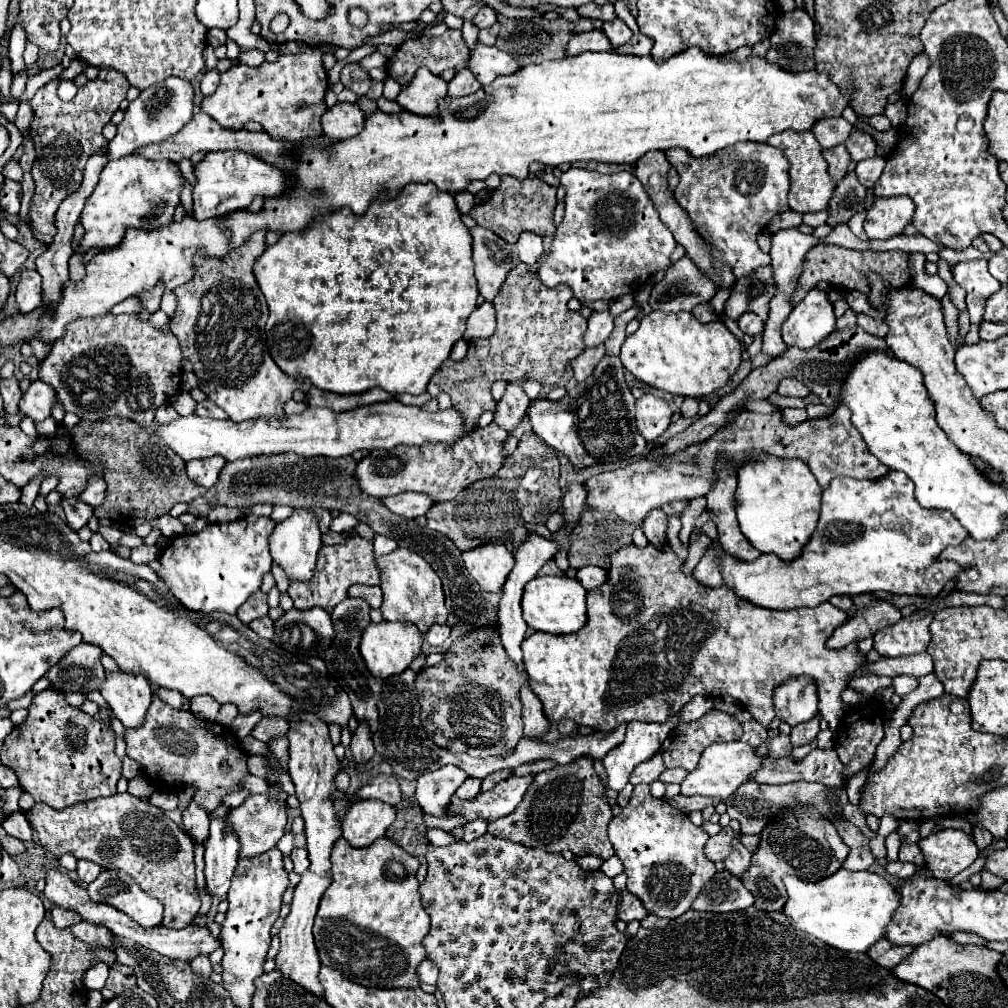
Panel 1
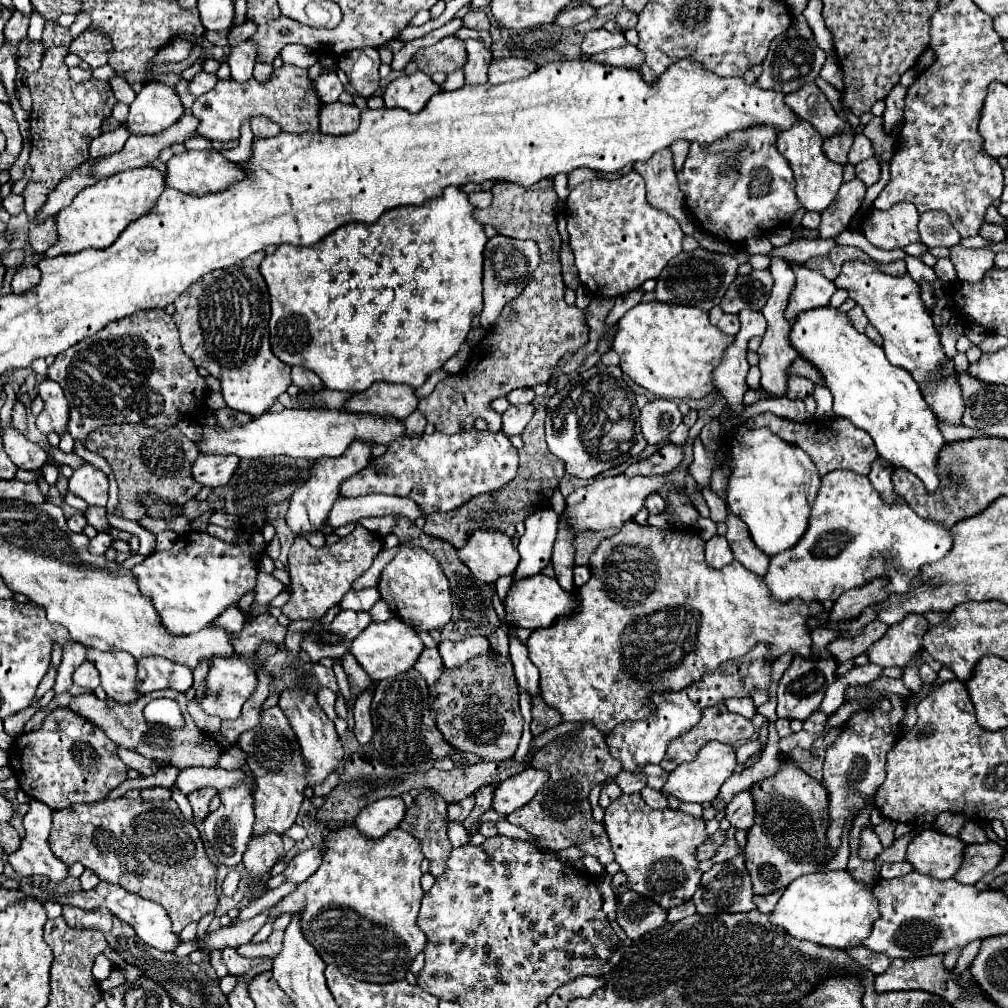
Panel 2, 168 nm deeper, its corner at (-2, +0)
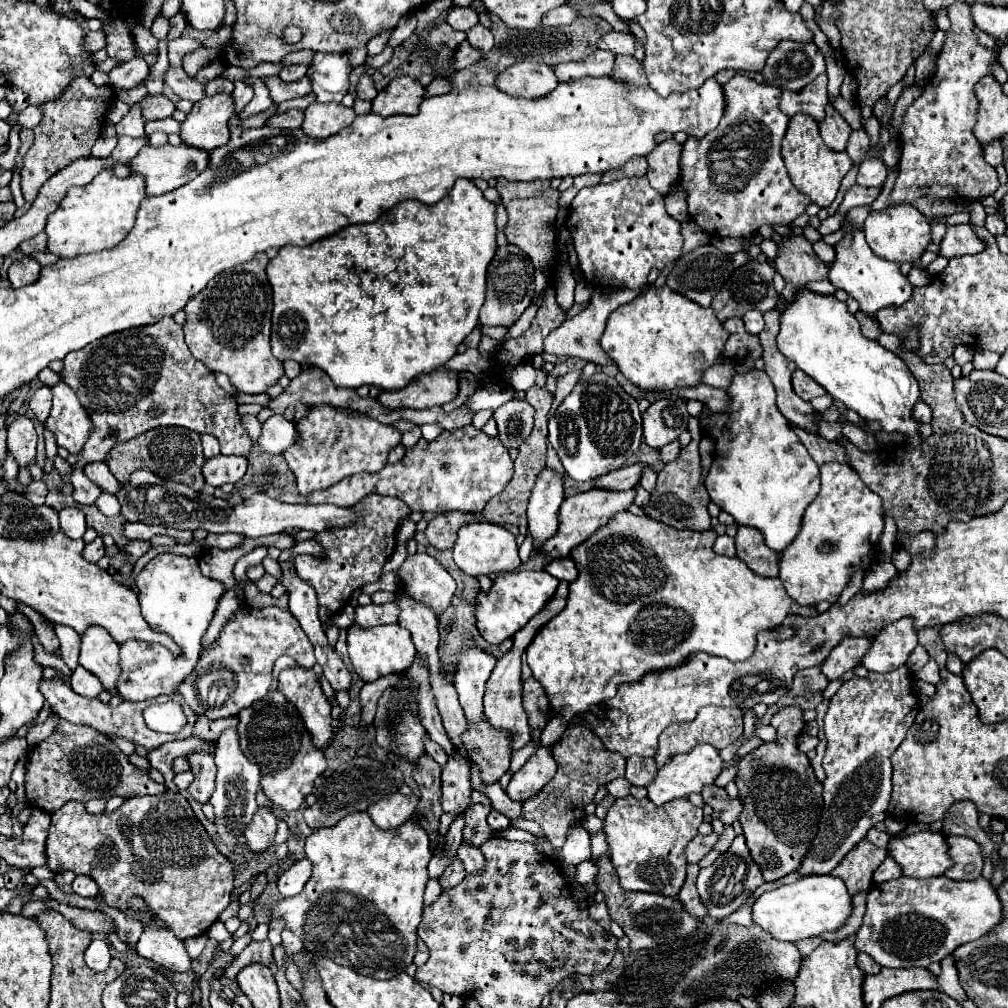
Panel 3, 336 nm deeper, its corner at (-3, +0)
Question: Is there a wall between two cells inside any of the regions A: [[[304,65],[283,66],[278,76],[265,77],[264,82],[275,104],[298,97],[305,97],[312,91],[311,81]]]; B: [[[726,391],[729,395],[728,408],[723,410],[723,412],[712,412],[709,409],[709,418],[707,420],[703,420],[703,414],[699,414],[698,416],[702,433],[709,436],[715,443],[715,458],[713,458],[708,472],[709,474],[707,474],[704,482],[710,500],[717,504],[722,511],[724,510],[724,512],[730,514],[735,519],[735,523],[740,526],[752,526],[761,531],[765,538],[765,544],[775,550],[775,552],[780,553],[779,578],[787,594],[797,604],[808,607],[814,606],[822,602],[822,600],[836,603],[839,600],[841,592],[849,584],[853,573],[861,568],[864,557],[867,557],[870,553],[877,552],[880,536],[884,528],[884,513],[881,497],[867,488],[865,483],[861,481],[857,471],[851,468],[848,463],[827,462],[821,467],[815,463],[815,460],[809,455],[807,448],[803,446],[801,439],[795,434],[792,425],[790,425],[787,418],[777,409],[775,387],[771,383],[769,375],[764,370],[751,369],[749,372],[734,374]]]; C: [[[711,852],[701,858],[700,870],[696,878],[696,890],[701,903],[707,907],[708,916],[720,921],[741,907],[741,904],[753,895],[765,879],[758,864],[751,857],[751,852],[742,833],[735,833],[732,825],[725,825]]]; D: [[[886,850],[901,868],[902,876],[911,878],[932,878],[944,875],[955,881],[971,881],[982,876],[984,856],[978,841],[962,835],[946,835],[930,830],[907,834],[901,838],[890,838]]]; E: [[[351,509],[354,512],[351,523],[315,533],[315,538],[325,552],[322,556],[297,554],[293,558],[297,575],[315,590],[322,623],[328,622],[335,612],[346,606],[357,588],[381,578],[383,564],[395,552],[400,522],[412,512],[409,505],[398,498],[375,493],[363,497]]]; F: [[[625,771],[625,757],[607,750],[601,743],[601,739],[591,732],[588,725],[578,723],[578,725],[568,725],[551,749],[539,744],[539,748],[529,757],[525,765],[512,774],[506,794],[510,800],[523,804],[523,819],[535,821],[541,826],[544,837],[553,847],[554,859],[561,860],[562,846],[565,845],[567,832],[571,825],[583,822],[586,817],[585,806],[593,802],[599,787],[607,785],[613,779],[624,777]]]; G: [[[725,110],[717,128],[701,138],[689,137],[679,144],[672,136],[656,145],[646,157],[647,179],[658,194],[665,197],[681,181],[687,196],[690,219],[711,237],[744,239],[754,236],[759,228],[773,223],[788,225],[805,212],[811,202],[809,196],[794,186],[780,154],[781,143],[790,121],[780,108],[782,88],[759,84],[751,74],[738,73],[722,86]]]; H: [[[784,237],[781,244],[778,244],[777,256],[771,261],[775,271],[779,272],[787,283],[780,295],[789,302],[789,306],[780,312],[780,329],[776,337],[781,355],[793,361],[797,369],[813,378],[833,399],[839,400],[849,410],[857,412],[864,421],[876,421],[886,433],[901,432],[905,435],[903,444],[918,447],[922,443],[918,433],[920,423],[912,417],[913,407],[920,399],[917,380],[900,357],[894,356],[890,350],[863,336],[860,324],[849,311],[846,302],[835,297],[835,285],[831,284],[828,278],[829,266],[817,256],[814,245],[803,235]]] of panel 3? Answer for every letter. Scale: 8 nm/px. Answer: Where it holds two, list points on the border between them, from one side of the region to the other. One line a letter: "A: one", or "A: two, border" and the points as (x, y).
A: two, border (305, 74), (303, 77), (289, 82), (278, 77)
B: two, border (820, 467), (818, 494), (804, 509), (800, 520), (800, 528), (794, 538), (780, 553)
C: two, border (736, 833), (728, 848), (711, 863), (700, 868)
D: two, border (945, 836), (944, 842), (952, 863), (943, 872), (944, 874)
E: one
F: two, border (550, 749), (552, 758), (556, 763), (555, 773), (537, 793), (521, 802)
G: two, border (682, 144), (679, 159), (680, 178)
H: two, border (833, 294), (818, 293), (807, 287), (801, 287), (793, 295), (790, 303)

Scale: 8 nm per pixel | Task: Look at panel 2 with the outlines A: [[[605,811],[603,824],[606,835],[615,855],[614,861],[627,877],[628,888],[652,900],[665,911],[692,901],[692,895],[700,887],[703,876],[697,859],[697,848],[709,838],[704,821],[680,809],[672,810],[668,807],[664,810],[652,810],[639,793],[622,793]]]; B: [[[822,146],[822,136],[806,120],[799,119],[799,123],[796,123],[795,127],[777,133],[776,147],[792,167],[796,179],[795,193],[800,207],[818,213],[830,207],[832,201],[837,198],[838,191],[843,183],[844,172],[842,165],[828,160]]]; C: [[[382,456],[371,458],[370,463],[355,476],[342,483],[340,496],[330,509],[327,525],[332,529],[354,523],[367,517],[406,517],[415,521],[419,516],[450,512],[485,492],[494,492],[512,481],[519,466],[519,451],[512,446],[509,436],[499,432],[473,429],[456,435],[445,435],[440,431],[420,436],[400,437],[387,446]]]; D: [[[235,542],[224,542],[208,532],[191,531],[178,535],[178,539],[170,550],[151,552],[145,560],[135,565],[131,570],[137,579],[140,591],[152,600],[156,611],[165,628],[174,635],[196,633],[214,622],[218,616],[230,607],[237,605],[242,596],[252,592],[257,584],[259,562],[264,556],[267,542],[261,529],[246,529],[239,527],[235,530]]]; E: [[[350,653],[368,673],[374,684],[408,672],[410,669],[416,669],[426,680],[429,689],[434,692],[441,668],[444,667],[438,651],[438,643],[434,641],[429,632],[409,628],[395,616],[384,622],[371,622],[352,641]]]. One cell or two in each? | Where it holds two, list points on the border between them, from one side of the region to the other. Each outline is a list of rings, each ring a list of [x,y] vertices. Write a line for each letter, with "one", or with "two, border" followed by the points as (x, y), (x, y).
A: one
B: one
C: two, border (340, 496), (355, 497), (367, 493), (401, 495), (413, 499), (424, 515)
D: one
E: two, border (417, 631), (422, 642), (422, 648), (413, 668)

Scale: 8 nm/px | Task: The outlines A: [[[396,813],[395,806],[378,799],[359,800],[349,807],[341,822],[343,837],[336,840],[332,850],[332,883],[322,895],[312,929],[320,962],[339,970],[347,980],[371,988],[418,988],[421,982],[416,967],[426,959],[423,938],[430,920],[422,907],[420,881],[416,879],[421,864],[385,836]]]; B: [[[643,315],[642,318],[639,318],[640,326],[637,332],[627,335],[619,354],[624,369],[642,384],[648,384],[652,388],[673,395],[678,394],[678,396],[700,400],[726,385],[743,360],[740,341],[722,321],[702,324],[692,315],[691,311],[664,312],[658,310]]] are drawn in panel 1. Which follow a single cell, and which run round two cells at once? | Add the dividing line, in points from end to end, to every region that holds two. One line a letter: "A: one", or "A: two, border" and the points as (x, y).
A: two, border (384, 835), (363, 847), (351, 845), (343, 836)
B: one

